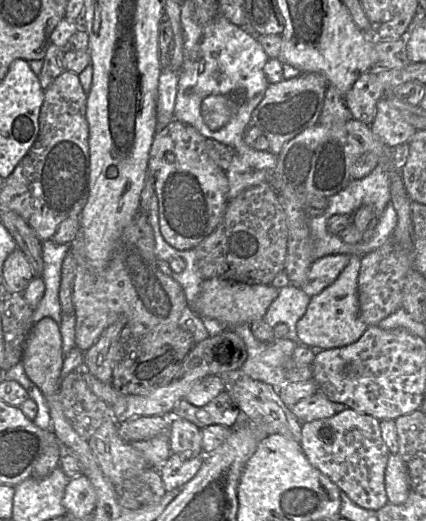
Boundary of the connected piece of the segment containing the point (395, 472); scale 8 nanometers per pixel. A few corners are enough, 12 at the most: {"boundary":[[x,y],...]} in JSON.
{"boundary":[[399,453],[388,455],[385,492],[390,504],[408,497],[408,471]]}

